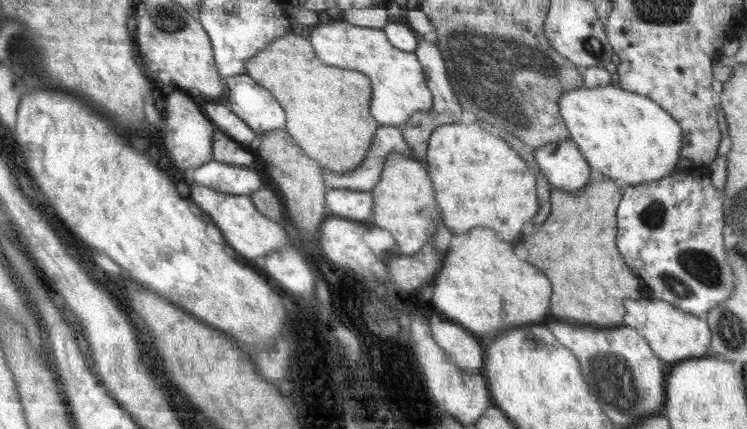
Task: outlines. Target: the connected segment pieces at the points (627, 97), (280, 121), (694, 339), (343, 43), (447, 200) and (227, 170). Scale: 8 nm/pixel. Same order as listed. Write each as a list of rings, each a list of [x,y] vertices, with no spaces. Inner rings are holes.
[[[614,83],[596,88],[582,86],[562,94],[561,113],[569,129],[569,138],[577,143],[581,153],[589,161],[590,168],[614,179],[622,186],[654,182],[673,173],[677,168],[684,145],[684,131],[669,111],[646,96]]]
[[[246,73],[226,77],[229,82],[230,111],[241,118],[258,137],[271,130],[284,129],[287,115],[279,100]]]
[[[645,296],[639,299],[626,299],[625,305],[626,312],[634,318],[636,328],[645,335],[658,356],[670,365],[712,354],[713,333],[704,318],[687,313],[665,300],[649,299]]]
[[[325,19],[307,29],[306,36],[313,44],[317,57],[326,66],[356,70],[372,80],[373,96],[369,107],[381,125],[402,128],[414,113],[433,109],[433,93],[428,87],[428,76],[417,55],[394,47],[384,30],[356,26],[344,19]]]
[[[480,122],[437,126],[428,142],[427,167],[436,191],[442,220],[455,237],[466,234],[471,228],[488,227],[506,242],[514,240],[522,226],[538,212],[537,175],[517,150],[502,137],[486,130]]]
[[[214,158],[200,168],[195,168],[192,178],[196,183],[233,196],[249,196],[262,188],[262,178],[252,167],[240,168]]]

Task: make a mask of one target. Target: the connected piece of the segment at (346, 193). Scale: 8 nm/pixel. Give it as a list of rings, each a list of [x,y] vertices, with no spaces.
[[[328,189],[325,202],[333,216],[367,224],[372,216],[373,199],[371,192]]]

